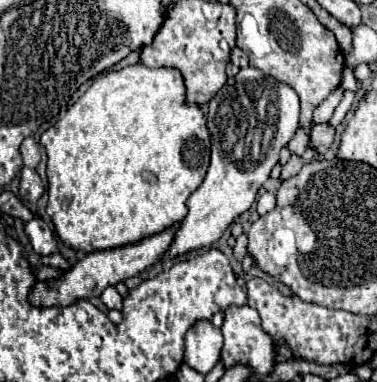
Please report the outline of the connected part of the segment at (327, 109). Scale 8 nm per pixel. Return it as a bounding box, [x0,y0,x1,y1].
[313,87,343,123]

